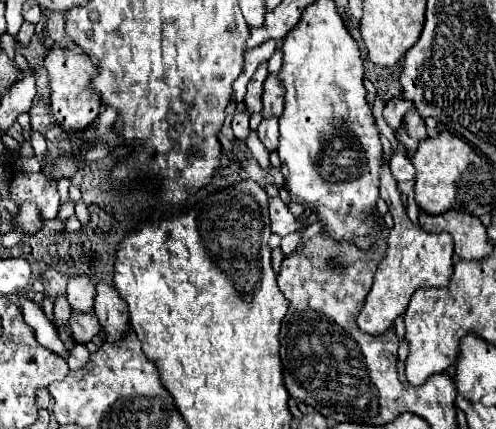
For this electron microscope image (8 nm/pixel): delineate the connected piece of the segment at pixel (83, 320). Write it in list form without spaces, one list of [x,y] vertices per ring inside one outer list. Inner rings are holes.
[[[72,310],[68,328],[70,328],[70,334],[76,344],[88,344],[102,330],[100,322],[96,320],[96,314],[92,310],[90,312],[74,312]]]

